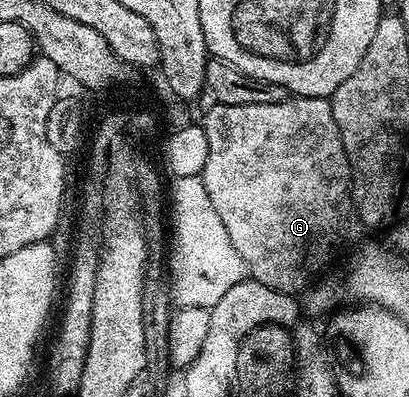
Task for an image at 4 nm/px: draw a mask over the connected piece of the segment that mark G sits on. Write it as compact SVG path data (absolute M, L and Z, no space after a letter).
M302 95L277 103L226 105L213 102L211 106L202 120L206 133L206 165L199 173L206 187L206 197L210 197L210 205L214 205L214 213L218 213L230 237L230 245L234 245L255 282L275 291L303 292L313 282L311 279L331 261L332 254L362 231L350 190L352 169L332 116L332 104L327 98Z

